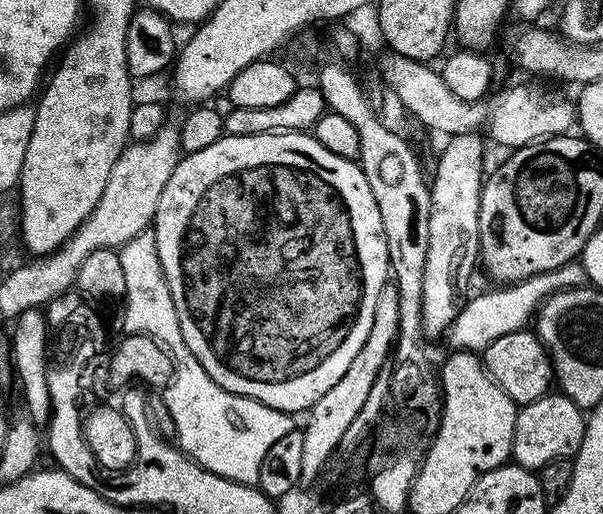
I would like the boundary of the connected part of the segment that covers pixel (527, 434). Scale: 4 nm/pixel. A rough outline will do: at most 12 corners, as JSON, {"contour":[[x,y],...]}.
{"contour":[[549,392],[518,407],[514,465],[574,459],[585,412]]}

